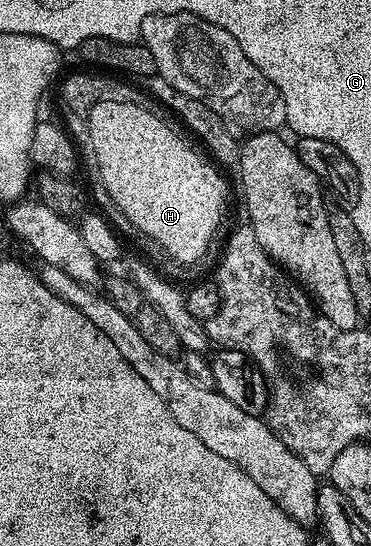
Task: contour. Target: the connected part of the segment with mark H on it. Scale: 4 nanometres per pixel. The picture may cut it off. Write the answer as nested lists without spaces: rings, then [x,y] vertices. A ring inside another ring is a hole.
[[[106,100],[97,102],[89,110],[91,125],[87,128],[87,140],[91,143],[91,156],[99,171],[99,180],[108,198],[119,207],[120,214],[141,235],[148,236],[157,247],[163,248],[165,255],[172,256],[177,263],[195,264],[206,254],[227,212],[224,173],[206,155],[203,157],[201,153],[194,152],[169,125],[163,124],[161,117],[154,116],[147,108],[139,107],[138,103]]]

